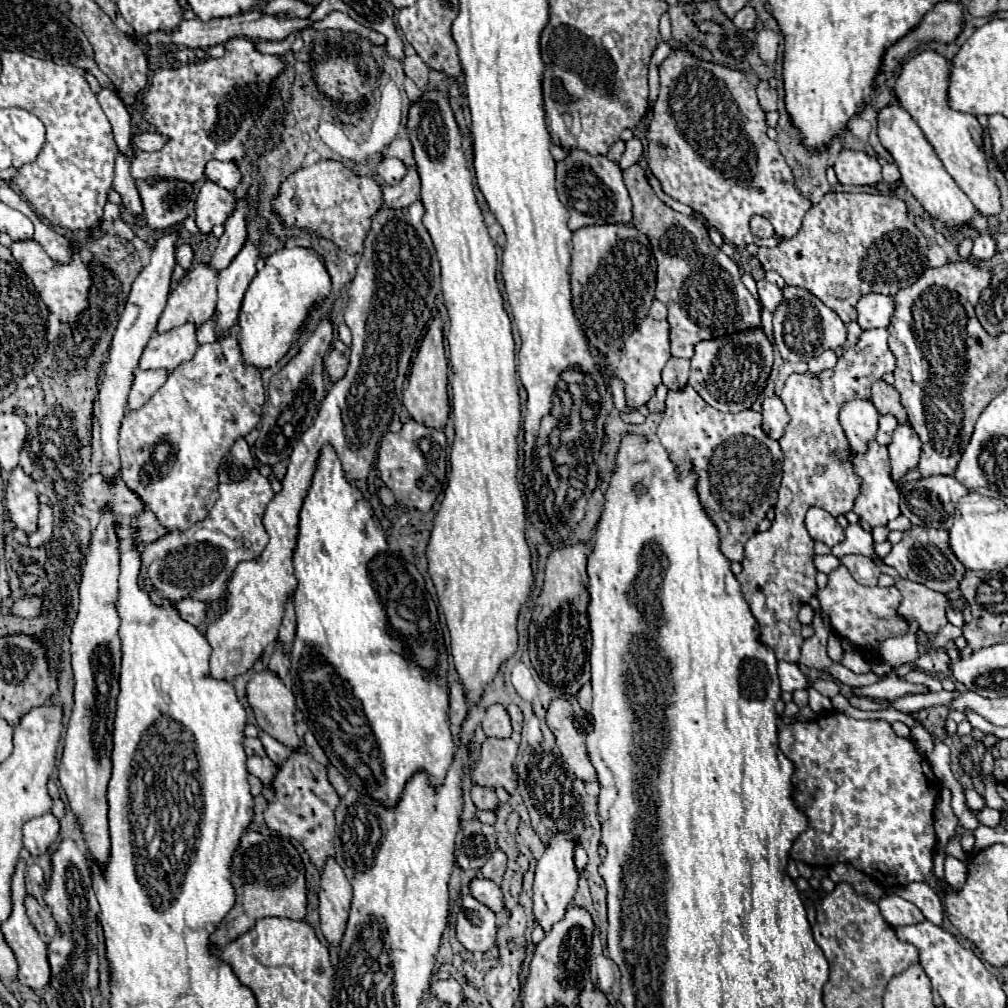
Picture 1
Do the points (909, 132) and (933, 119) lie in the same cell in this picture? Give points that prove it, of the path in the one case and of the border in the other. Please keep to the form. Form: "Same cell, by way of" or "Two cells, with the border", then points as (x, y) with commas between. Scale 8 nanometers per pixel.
Two cells, with the border (896, 101), (916, 121), (924, 137), (934, 148), (946, 171), (965, 193)

